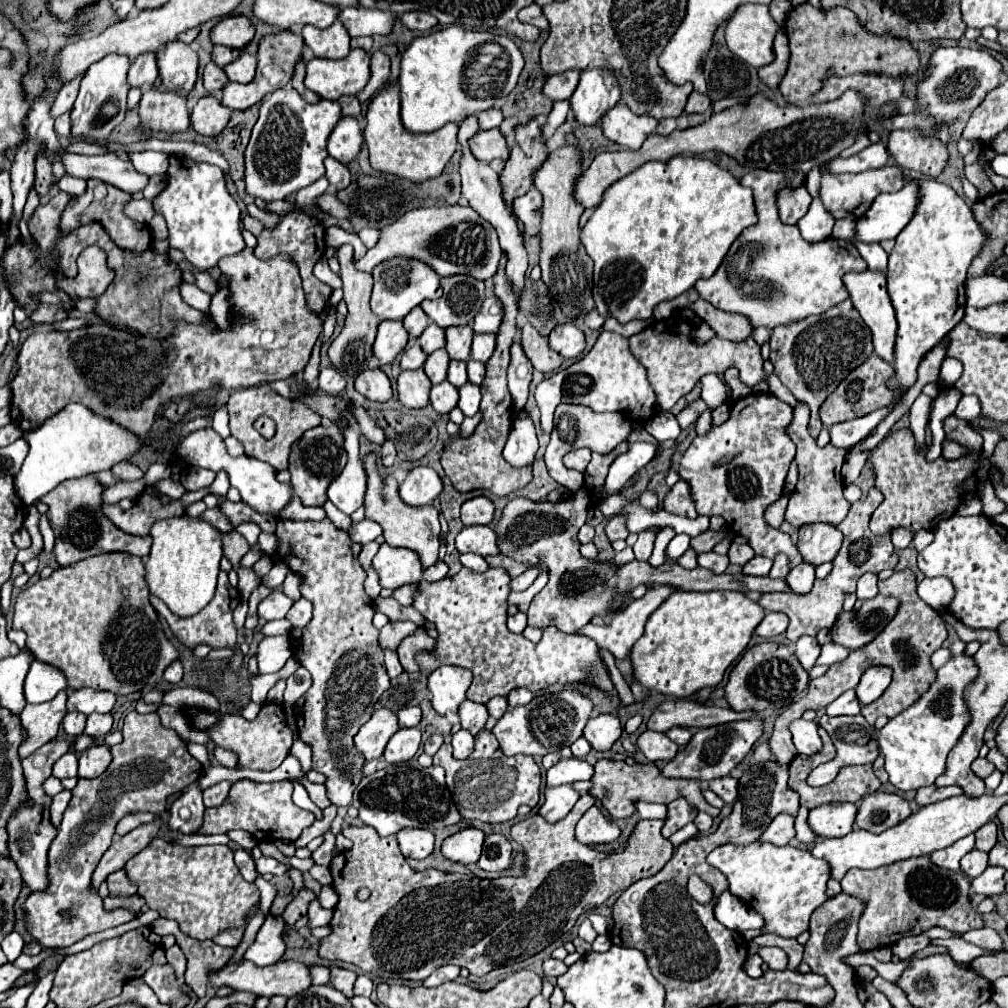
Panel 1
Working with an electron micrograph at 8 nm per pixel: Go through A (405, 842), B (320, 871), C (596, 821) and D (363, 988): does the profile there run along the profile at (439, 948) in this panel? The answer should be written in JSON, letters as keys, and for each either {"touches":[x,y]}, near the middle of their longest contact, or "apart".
{"A":{"touches":[400,849]},"B":{"touches":[331,875]},"C":{"touches":[576,825]},"D":{"touches":[368,974]}}

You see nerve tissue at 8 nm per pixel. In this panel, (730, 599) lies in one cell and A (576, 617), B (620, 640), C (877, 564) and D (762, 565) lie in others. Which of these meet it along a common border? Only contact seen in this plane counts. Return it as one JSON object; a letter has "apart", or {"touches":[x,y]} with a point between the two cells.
{"A":{"touches":[709,590]},"B":{"touches":[648,619]},"C":{"touches":[761,606]},"D":"apart"}

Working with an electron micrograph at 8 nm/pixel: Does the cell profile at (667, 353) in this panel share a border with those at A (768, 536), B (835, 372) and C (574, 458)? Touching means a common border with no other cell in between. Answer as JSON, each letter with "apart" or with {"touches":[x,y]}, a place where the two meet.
{"A":{"touches":[780,399]},"B":{"touches":[785,386]},"C":"apart"}

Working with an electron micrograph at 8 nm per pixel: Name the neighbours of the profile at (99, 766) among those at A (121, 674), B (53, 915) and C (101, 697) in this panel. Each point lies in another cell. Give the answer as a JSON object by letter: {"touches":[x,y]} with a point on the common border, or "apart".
{"A":"apart","B":{"touches":[104,771]},"C":"apart"}

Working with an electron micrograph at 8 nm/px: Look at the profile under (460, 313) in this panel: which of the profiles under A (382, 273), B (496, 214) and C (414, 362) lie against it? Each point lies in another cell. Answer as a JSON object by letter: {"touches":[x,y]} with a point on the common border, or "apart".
{"A":{"touches":[437,298]},"B":"apart","C":"apart"}

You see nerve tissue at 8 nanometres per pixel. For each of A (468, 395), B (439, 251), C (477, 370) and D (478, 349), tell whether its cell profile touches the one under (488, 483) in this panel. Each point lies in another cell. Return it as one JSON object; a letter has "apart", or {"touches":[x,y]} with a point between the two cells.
{"A":{"touches":[481,398]},"B":{"touches":[499,266]},"C":{"touches":[484,375]},"D":{"touches":[494,349]}}

